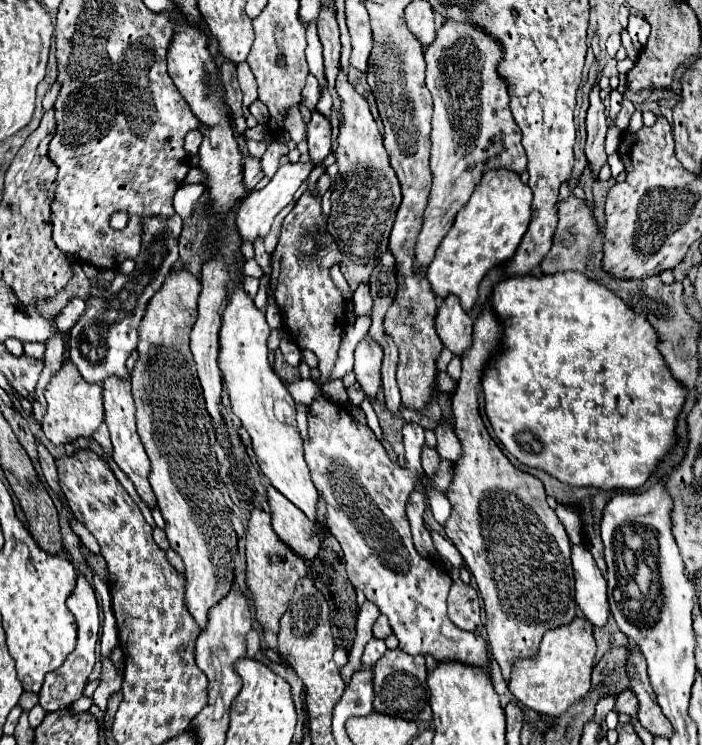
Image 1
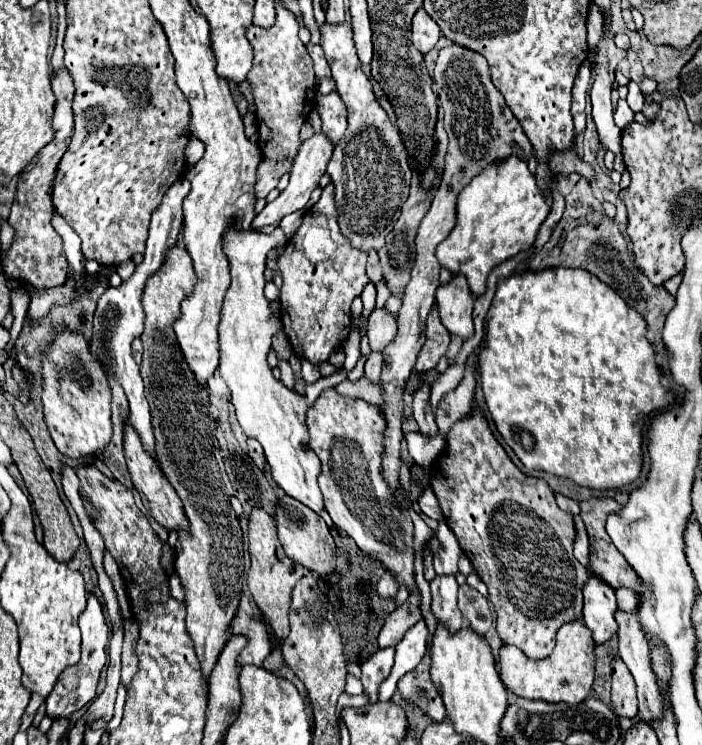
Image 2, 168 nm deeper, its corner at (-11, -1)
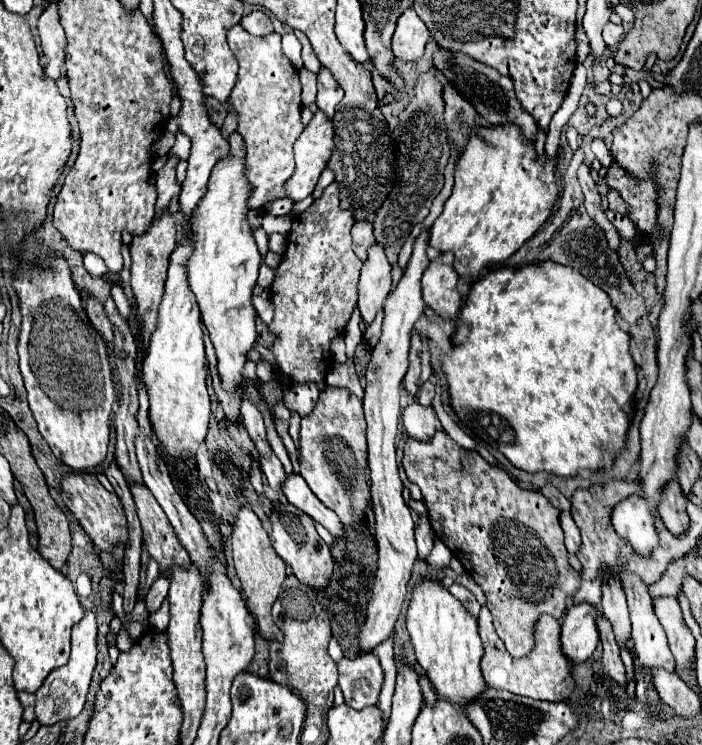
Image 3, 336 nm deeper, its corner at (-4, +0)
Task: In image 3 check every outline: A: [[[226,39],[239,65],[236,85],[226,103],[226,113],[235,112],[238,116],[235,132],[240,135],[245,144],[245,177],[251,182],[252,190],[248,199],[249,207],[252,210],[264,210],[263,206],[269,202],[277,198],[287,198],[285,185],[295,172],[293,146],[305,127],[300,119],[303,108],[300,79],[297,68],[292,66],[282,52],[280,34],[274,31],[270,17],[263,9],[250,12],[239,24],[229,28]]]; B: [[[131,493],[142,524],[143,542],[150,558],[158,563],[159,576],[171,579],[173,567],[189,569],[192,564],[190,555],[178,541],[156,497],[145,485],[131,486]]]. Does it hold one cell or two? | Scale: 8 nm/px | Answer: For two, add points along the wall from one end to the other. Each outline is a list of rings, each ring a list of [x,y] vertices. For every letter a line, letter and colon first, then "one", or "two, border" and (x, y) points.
A: two, border (239, 22), (253, 35), (267, 35), (274, 31)
B: one

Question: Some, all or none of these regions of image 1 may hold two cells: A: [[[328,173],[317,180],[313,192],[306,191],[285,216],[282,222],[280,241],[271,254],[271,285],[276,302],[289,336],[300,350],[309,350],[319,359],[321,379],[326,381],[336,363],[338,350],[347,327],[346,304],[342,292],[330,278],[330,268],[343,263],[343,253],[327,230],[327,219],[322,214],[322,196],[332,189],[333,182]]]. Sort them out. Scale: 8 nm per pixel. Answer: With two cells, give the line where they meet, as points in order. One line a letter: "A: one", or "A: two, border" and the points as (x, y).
A: one

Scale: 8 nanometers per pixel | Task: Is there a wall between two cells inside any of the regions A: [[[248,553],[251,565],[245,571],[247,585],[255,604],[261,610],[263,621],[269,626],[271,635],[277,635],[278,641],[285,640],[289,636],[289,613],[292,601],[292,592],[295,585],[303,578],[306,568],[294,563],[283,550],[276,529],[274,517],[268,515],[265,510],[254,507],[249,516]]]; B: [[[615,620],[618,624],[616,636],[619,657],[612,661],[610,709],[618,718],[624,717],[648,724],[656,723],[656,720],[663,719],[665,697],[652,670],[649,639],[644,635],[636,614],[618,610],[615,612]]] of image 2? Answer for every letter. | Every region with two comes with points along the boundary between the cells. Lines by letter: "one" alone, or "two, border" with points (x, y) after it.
A: one
B: two, border (618, 657), (630, 672), (635, 684), (637, 710), (632, 718)

